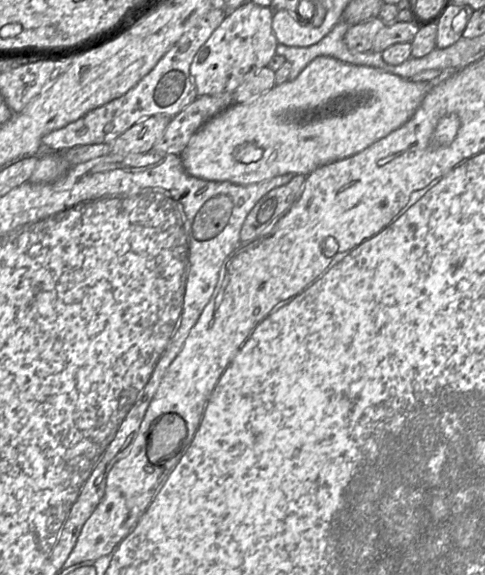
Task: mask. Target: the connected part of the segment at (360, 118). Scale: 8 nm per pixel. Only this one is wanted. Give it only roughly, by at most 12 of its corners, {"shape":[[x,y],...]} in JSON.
{"shape":[[319,56],[208,120],[190,175],[308,175],[404,125],[436,82]]}

